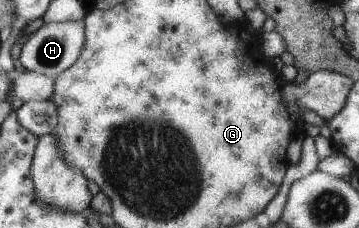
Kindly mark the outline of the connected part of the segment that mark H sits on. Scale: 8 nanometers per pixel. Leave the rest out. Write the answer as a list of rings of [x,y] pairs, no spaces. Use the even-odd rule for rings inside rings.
[[[82,20],[42,24],[22,44],[20,56],[18,56],[20,66],[24,70],[28,70],[28,72],[36,72],[40,76],[48,76],[48,78],[54,79],[60,72],[71,66],[74,60],[80,55],[84,41],[83,29]]]

